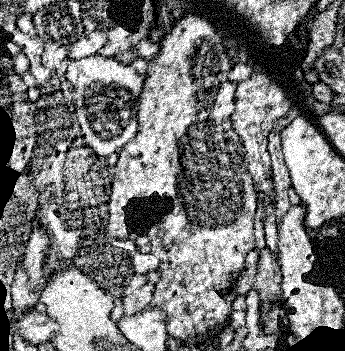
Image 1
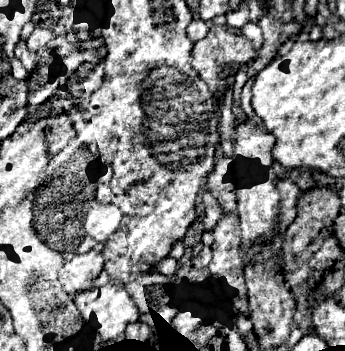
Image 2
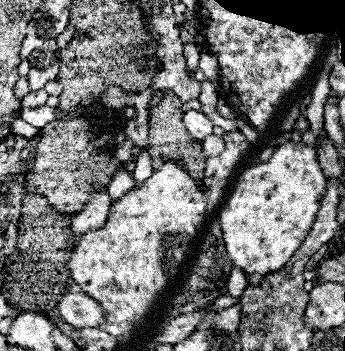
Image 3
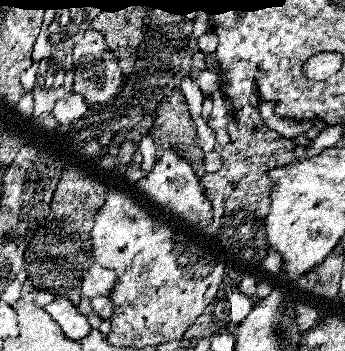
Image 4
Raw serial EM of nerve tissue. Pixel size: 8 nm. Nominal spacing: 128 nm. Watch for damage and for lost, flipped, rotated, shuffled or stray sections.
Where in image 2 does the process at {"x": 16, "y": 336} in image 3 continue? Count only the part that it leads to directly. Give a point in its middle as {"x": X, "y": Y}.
{"x": 109, "y": 309}

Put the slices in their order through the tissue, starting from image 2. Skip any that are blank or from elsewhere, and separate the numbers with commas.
2, 1, 4, 3

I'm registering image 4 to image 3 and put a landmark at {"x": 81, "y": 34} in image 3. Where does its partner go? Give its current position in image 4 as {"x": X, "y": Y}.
{"x": 99, "y": 45}

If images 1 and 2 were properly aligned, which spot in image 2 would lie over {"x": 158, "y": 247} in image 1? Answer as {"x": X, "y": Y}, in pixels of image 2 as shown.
{"x": 129, "y": 191}

